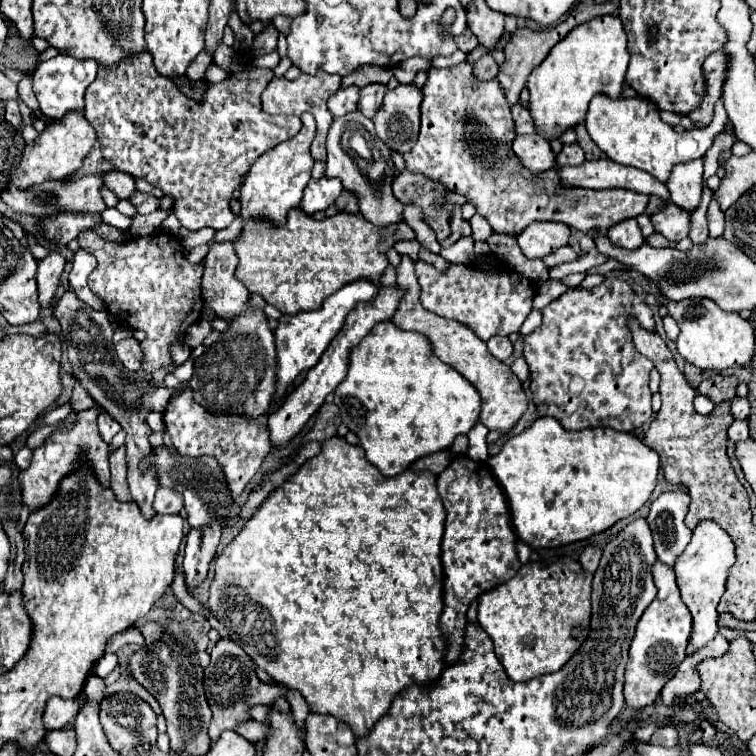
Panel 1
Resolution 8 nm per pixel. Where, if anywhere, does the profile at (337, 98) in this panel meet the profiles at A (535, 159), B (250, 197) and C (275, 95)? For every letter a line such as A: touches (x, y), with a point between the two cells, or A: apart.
A: apart
B: apart
C: touches (327, 104)

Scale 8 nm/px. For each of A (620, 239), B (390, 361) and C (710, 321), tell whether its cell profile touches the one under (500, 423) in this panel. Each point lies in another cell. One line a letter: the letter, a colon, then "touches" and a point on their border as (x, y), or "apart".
A: apart
B: touches (443, 361)
C: apart

